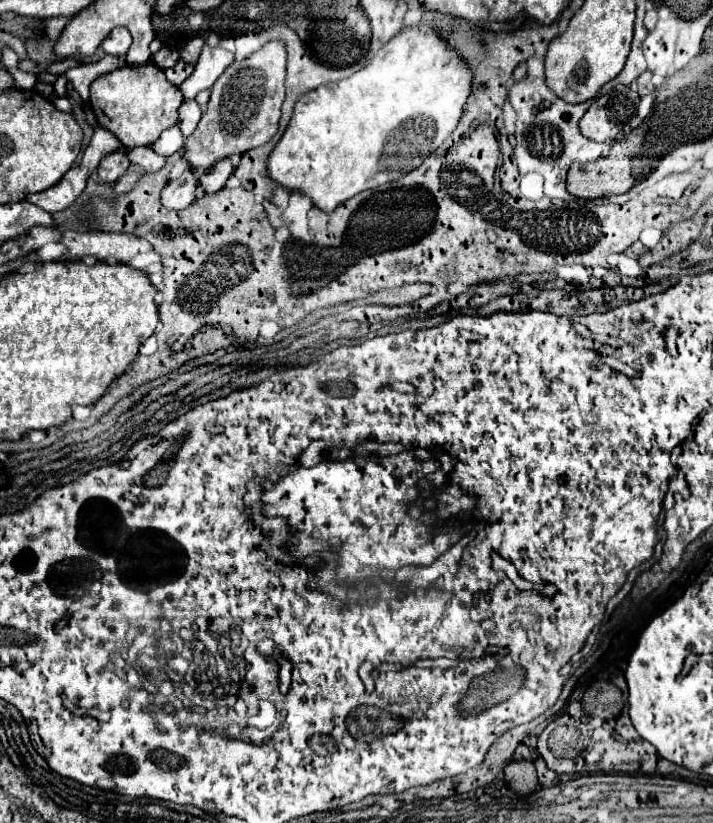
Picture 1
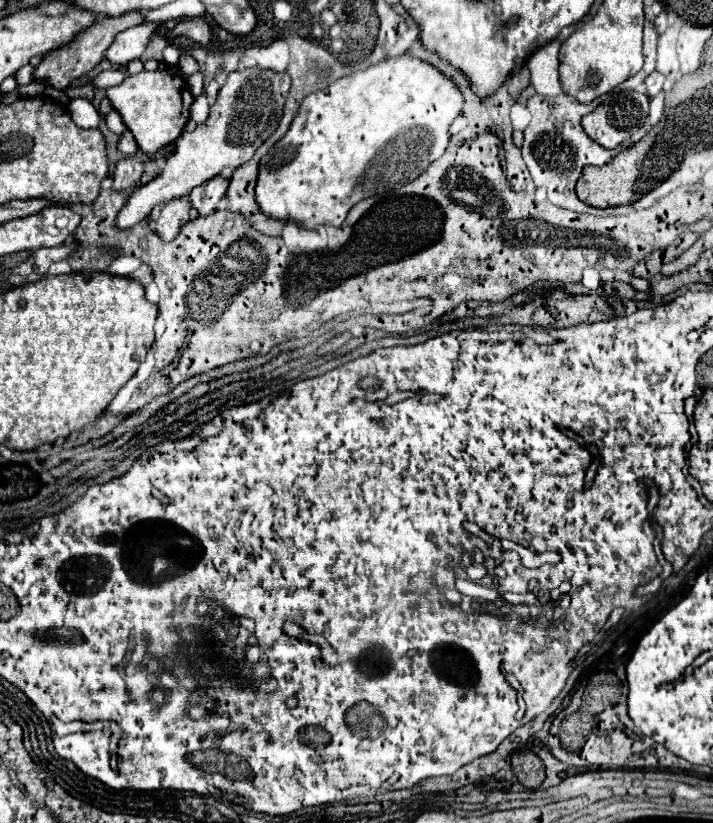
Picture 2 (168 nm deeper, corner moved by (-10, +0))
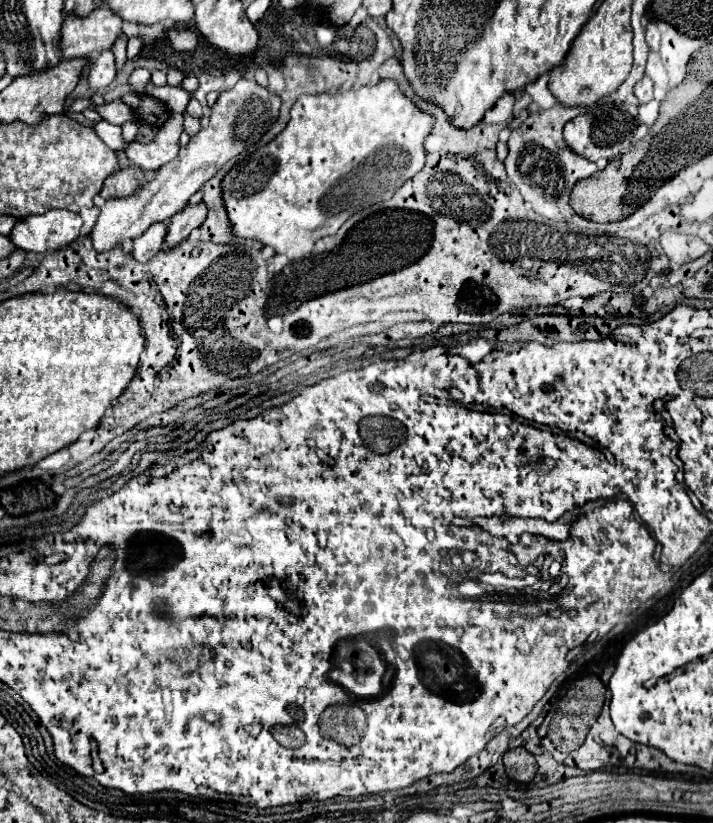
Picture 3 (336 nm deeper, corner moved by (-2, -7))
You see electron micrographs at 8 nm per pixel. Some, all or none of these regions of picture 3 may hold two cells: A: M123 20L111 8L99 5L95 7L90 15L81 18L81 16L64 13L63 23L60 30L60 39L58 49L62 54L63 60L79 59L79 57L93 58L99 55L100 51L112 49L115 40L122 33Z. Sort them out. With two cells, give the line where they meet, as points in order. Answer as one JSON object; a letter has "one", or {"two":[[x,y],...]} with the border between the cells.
{"A":"one"}

